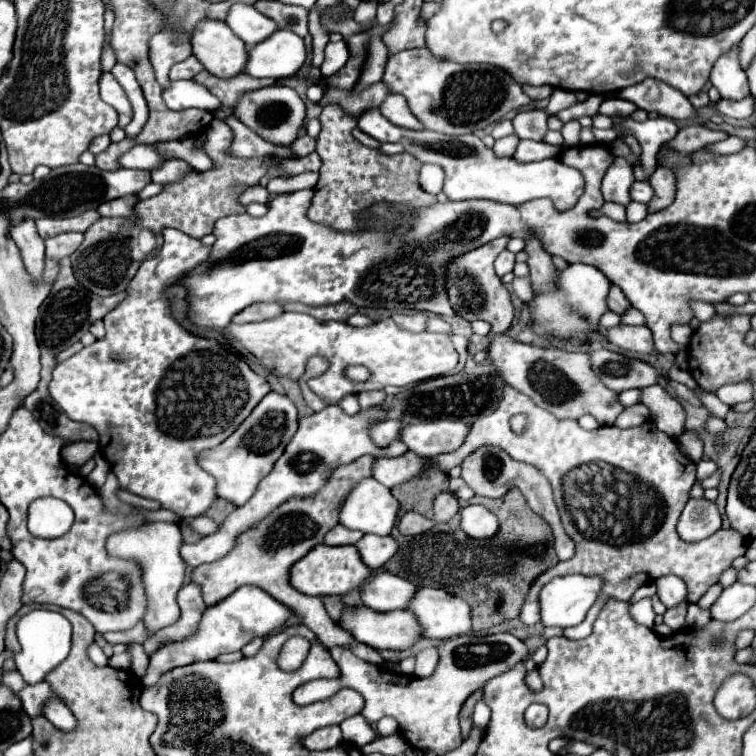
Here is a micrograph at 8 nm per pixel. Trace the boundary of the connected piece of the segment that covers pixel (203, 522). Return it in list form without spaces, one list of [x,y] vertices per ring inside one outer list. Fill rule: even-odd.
[[[199,516],[192,520],[190,528],[203,536],[206,536],[218,531],[220,526],[205,516]]]

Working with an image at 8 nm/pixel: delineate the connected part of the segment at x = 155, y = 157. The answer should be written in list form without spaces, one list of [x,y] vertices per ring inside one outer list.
[[[135,145],[133,149],[127,151],[127,155],[119,157],[119,163],[123,168],[142,169],[152,171],[167,157],[159,155],[153,147],[149,145]]]

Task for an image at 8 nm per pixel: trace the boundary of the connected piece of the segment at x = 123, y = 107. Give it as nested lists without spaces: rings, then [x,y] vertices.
[[[103,73],[101,77],[101,99],[109,103],[117,115],[119,115],[119,125],[127,125],[131,121],[131,103],[123,91],[123,87],[115,81],[111,73]]]

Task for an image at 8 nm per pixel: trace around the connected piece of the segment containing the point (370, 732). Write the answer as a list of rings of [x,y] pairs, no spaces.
[[[361,714],[345,719],[341,723],[343,741],[353,743],[356,747],[367,745],[371,739],[375,739],[375,729],[367,723]]]

